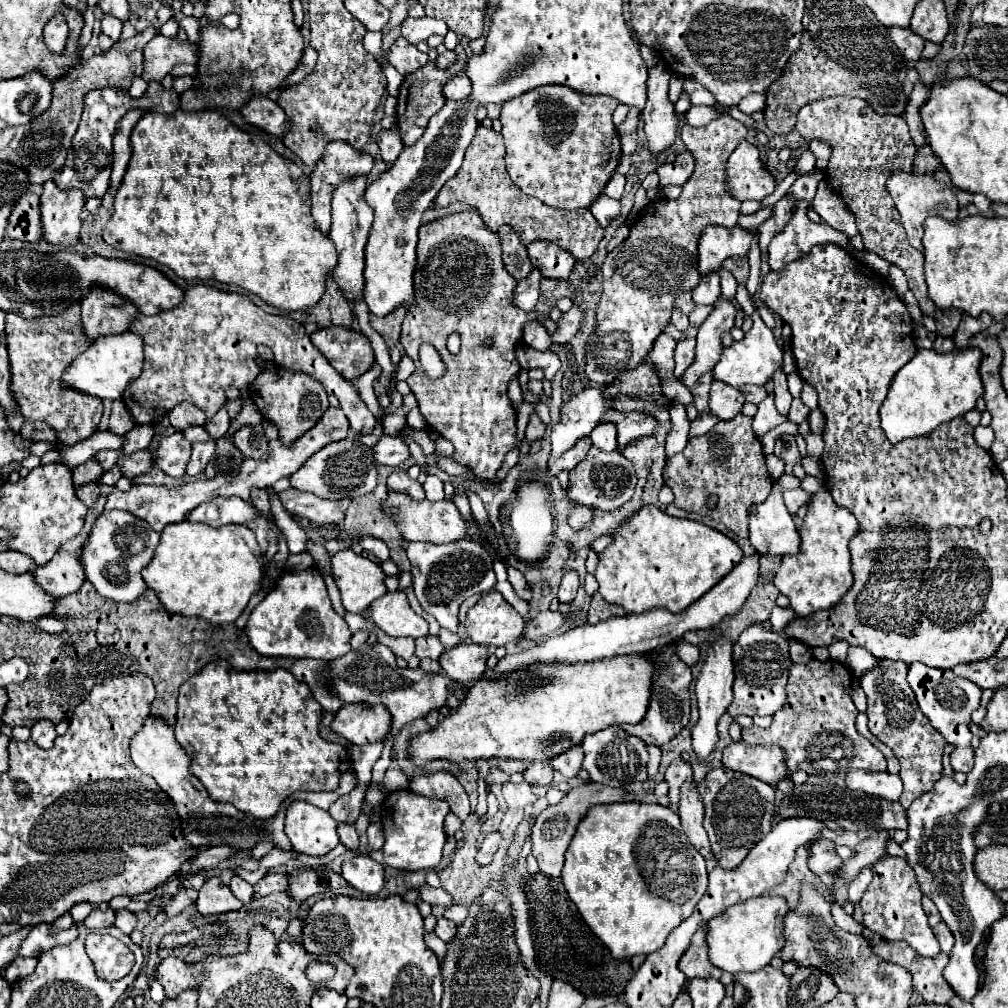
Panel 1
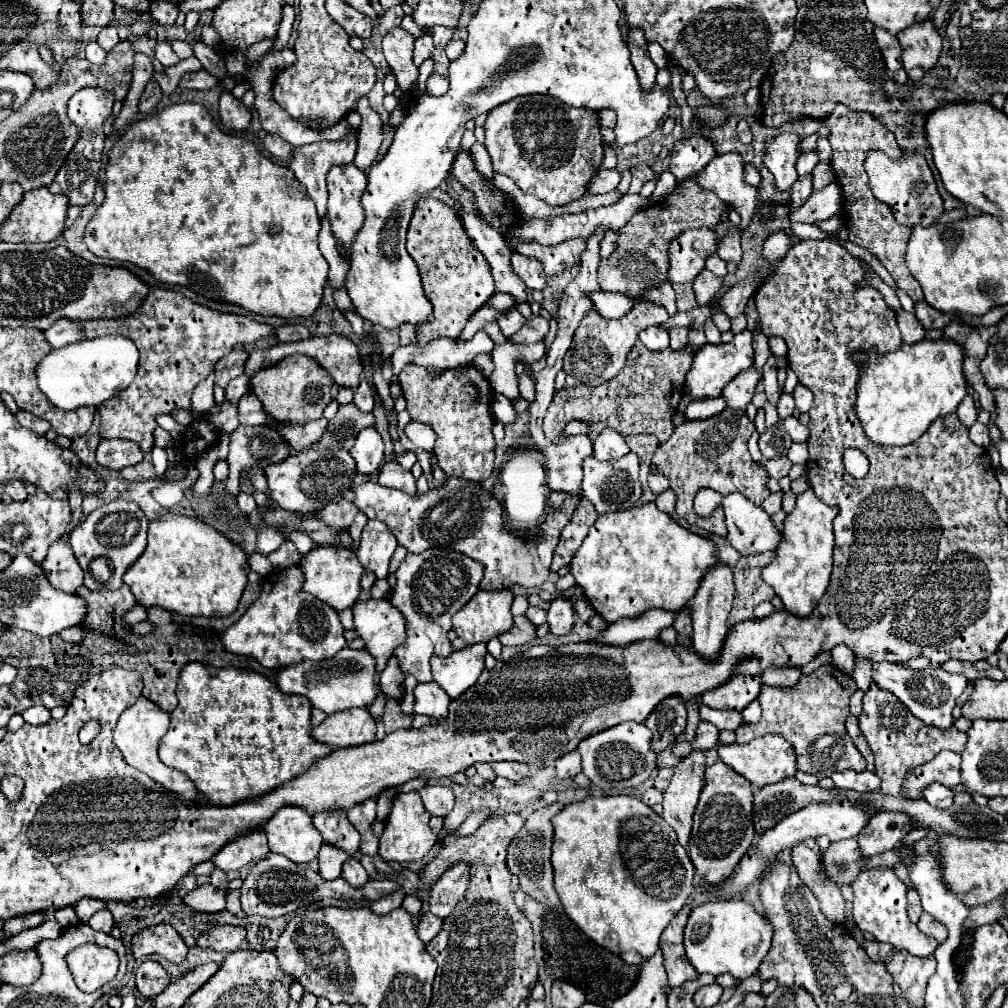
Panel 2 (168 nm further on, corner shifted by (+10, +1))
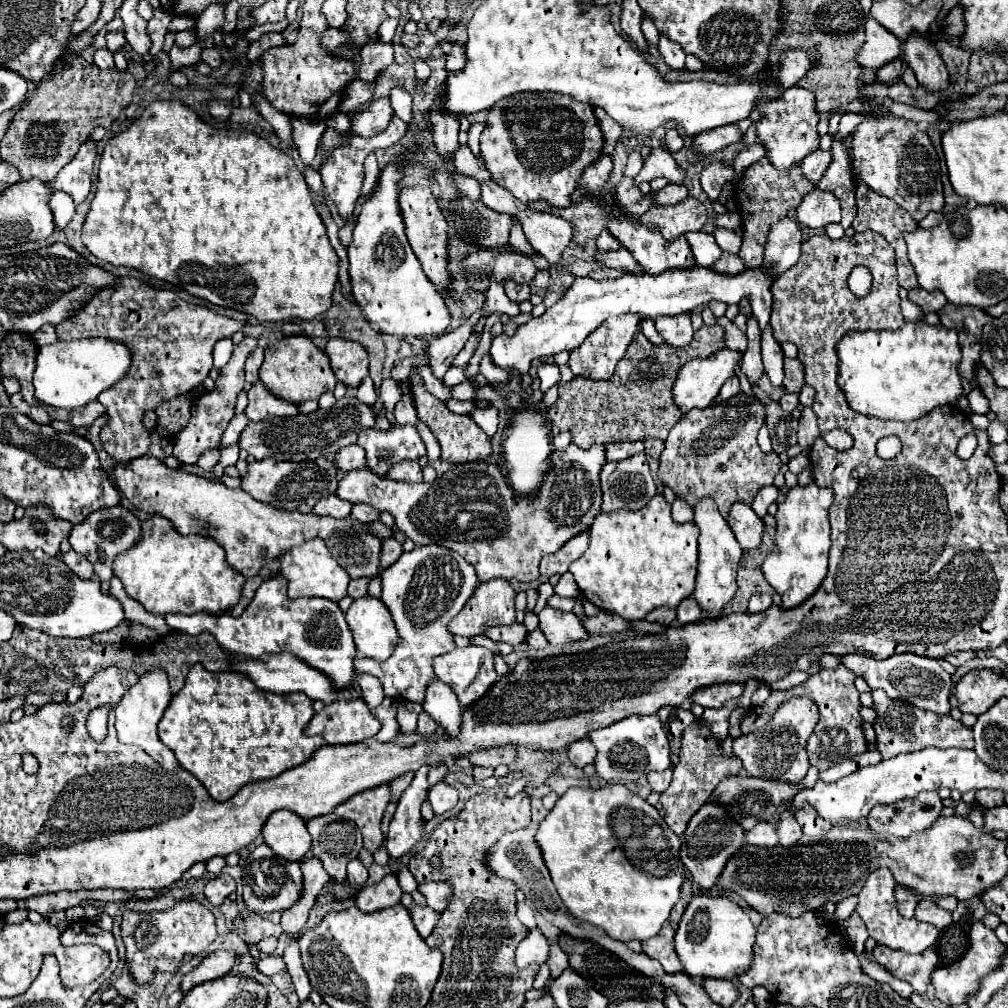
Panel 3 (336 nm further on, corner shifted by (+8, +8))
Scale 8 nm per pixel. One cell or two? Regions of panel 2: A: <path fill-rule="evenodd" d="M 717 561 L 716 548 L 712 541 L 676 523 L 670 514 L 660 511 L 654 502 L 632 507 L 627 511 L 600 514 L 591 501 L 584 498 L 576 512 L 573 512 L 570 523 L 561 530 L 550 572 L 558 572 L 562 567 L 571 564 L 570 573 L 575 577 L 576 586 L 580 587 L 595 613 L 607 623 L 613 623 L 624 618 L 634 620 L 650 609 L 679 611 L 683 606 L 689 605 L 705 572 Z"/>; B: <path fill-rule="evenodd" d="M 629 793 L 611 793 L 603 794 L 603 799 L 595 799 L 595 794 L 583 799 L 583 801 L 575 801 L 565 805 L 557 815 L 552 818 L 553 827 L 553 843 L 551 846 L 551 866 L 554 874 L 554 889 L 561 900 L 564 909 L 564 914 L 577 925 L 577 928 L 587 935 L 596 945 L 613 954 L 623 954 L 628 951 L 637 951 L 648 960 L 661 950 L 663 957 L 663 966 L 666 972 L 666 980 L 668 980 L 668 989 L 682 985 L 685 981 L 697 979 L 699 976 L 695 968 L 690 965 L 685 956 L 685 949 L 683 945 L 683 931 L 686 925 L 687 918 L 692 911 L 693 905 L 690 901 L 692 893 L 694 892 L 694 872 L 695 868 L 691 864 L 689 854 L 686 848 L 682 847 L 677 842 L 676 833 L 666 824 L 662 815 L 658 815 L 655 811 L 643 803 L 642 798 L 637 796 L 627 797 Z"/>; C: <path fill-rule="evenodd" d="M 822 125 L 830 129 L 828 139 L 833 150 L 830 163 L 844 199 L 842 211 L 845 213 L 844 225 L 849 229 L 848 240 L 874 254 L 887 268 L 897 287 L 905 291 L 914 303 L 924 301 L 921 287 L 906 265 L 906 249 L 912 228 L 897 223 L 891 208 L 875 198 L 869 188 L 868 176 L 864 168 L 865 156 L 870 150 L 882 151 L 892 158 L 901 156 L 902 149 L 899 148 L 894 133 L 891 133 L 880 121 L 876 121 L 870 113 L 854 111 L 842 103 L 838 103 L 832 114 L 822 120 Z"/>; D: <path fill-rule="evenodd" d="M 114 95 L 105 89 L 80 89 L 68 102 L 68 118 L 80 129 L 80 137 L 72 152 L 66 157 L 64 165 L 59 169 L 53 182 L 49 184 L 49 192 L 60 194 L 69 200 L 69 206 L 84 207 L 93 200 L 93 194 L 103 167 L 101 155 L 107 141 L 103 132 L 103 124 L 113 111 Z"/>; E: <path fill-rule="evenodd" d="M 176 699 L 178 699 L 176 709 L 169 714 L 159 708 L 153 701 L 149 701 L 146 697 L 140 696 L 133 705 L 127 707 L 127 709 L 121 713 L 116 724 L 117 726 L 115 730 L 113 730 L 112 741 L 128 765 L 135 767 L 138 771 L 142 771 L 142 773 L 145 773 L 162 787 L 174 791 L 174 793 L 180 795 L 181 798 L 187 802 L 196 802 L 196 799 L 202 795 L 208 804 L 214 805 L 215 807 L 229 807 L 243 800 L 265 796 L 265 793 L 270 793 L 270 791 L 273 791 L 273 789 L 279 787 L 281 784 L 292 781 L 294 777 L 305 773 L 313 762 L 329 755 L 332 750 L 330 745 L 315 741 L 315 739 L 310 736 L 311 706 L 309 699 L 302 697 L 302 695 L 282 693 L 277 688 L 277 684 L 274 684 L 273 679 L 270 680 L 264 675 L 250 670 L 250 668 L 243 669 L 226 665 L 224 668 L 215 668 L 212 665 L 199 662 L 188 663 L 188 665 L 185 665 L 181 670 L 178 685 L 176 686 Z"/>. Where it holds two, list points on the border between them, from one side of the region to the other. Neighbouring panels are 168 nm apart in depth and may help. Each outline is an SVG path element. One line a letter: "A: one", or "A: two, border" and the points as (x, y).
A: two, border (600, 514), (574, 553), (570, 560), (571, 563)
B: two, border (689, 903), (686, 903), (664, 927), (658, 940), (660, 949)
C: one
D: one
E: two, border (170, 714), (167, 730), (158, 741), (158, 757), (165, 764), (180, 770), (201, 794)

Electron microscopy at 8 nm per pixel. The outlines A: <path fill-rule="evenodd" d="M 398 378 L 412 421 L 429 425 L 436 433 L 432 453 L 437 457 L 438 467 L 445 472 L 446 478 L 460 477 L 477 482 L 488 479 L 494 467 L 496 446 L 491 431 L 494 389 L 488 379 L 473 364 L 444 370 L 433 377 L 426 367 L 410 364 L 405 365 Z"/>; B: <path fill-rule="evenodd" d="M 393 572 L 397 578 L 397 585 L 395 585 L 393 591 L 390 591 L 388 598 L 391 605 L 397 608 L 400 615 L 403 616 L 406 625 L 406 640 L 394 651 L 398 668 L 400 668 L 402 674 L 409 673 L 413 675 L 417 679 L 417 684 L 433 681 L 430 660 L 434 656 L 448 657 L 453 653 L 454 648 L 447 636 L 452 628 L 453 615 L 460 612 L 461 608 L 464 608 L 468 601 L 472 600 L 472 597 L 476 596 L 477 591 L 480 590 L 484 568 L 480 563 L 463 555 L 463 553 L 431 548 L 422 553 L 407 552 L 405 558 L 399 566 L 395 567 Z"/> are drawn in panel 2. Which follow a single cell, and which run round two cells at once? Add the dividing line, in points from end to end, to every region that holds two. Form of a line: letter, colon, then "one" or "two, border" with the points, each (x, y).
A: one
B: one

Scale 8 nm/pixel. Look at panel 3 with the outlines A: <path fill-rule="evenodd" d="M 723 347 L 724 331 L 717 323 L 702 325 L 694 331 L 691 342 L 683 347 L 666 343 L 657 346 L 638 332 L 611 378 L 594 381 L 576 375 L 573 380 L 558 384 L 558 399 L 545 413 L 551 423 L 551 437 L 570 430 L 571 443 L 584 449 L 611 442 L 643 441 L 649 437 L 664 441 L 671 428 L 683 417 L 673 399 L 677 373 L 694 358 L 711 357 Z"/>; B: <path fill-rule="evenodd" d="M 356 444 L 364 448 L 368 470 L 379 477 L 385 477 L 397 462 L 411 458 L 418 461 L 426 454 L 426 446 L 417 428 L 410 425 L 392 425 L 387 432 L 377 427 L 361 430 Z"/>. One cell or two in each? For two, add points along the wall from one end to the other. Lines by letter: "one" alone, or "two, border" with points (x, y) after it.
A: one
B: one

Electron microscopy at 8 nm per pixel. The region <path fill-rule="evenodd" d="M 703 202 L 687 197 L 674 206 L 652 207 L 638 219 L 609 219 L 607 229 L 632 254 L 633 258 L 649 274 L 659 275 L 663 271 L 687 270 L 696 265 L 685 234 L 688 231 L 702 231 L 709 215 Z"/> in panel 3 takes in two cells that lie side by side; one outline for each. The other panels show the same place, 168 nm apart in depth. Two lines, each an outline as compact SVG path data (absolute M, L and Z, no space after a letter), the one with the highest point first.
M687 197L674 206L652 207L638 218L642 226L655 227L665 239L675 239L688 231L702 231L709 215L703 202Z
M609 219L606 230L619 240L622 248L627 248L636 262L649 274L659 275L663 274L663 271L687 270L687 267L696 265L685 234L675 239L665 239L657 228L642 226L638 219Z

